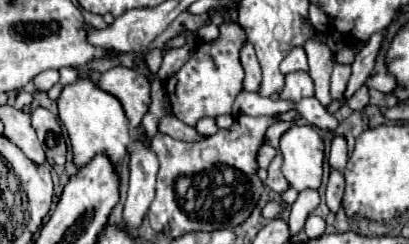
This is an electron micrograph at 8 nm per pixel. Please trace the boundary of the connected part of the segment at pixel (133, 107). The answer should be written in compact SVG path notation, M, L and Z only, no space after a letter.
M117 65L105 71L97 85L121 101L131 127L137 129L151 105L149 79L131 67Z

